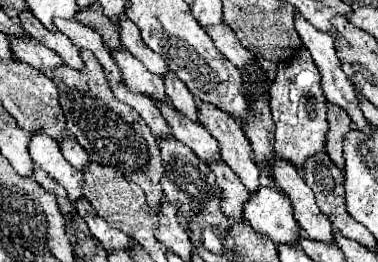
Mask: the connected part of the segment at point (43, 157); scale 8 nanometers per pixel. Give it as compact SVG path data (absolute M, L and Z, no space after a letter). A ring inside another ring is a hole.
M36 131L30 135L28 151L36 167L44 169L50 177L54 177L66 191L70 201L78 201L82 197L82 173L76 171L64 157L58 143L46 135L44 131Z

